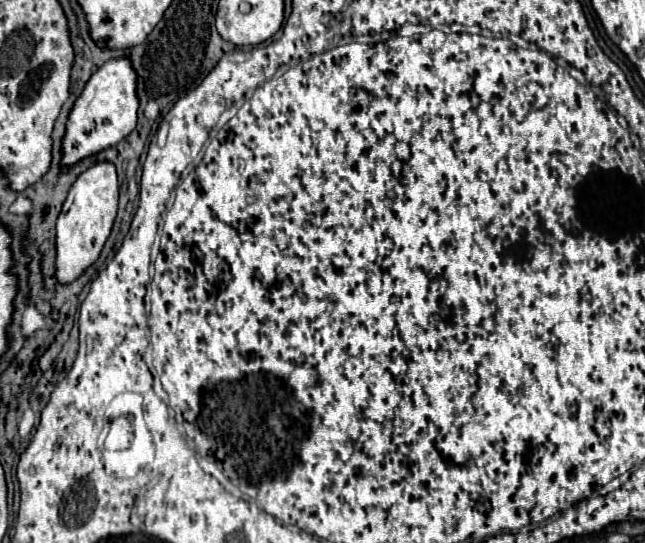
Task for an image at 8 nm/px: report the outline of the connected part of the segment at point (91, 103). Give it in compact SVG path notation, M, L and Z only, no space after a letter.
M128 58L108 60L92 78L86 82L82 94L76 98L72 112L66 122L66 134L62 138L62 160L60 166L68 168L78 164L80 160L98 154L106 148L116 146L122 138L126 138L136 126L136 72Z

